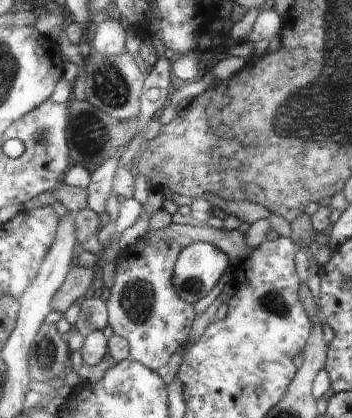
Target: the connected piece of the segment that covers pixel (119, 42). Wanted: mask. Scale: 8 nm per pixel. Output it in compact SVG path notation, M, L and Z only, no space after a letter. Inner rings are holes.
M103 17L93 25L96 33L91 47L95 52L103 53L105 56L119 56L125 52L127 26L122 20Z

